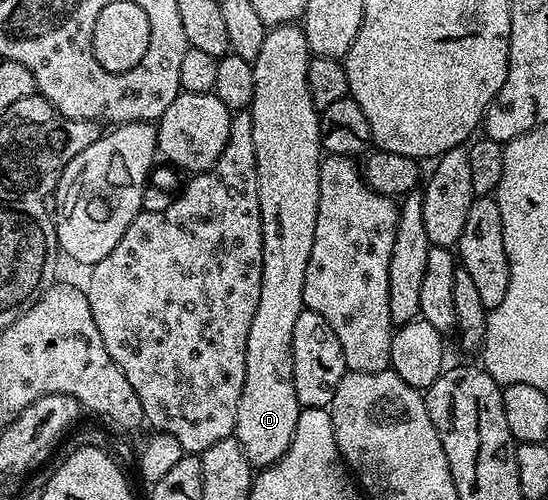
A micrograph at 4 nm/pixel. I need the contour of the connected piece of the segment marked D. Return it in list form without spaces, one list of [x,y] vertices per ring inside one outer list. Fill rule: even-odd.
[[[299,24],[277,25],[269,28],[266,43],[262,43],[262,51],[258,51],[258,59],[252,62],[254,71],[254,99],[250,106],[252,122],[254,123],[254,159],[258,171],[258,203],[260,204],[260,218],[262,219],[262,291],[258,295],[258,307],[254,311],[254,319],[250,323],[250,335],[246,335],[246,379],[242,383],[242,399],[238,399],[238,419],[236,420],[235,438],[242,447],[248,462],[254,467],[267,467],[275,463],[290,447],[294,439],[294,431],[298,423],[301,405],[298,395],[294,391],[294,359],[292,358],[292,344],[294,343],[294,322],[304,307],[304,284],[306,283],[306,263],[310,259],[310,247],[314,247],[314,227],[318,223],[318,195],[320,194],[320,162],[322,150],[320,148],[320,110],[317,109],[310,83],[308,82],[308,63],[310,54],[306,35]]]

